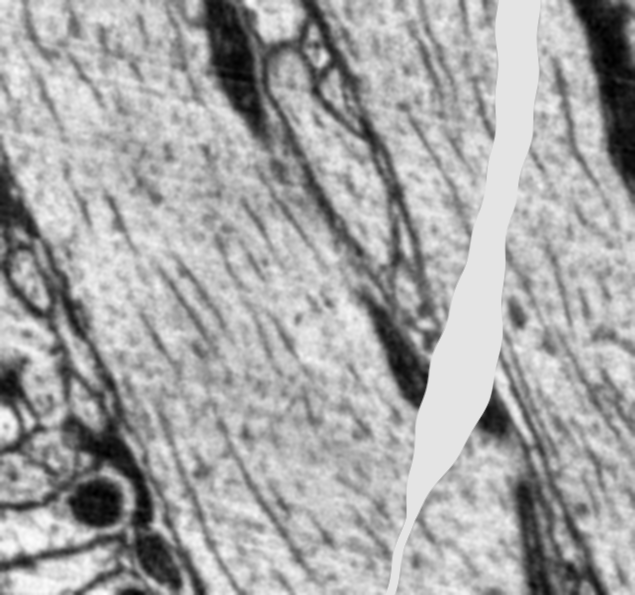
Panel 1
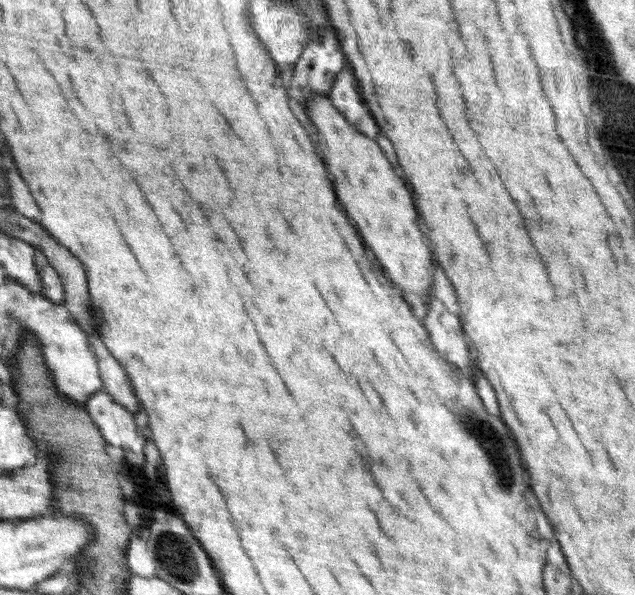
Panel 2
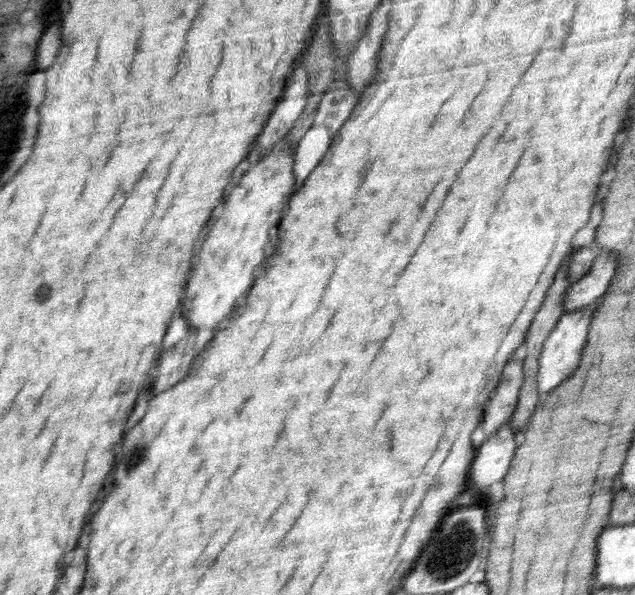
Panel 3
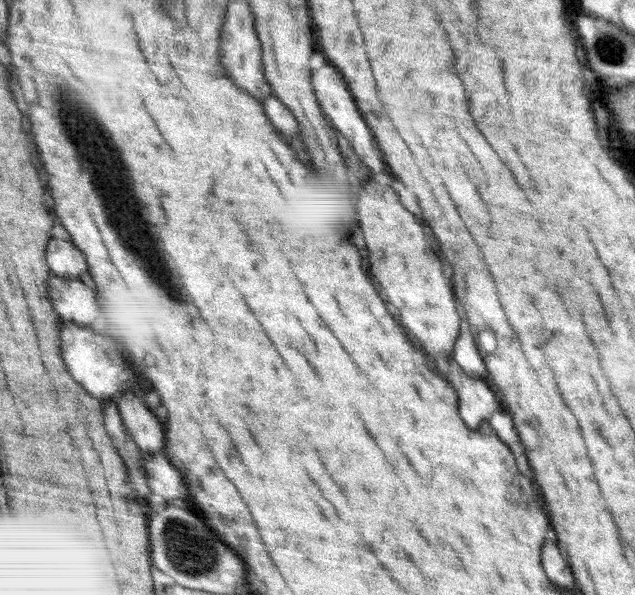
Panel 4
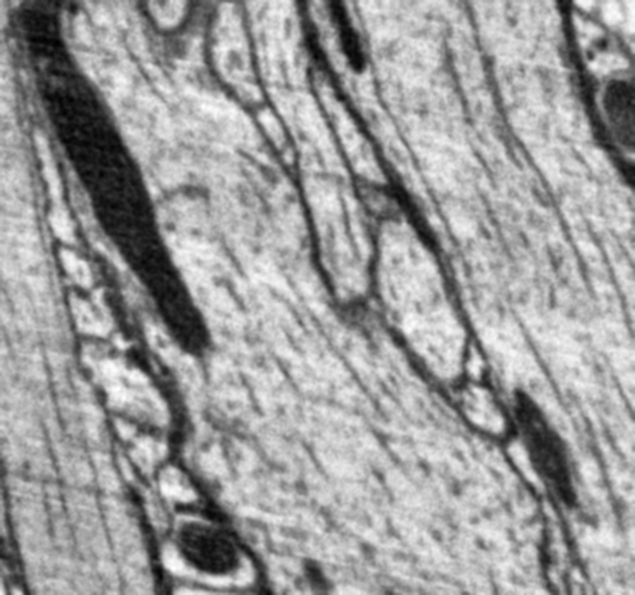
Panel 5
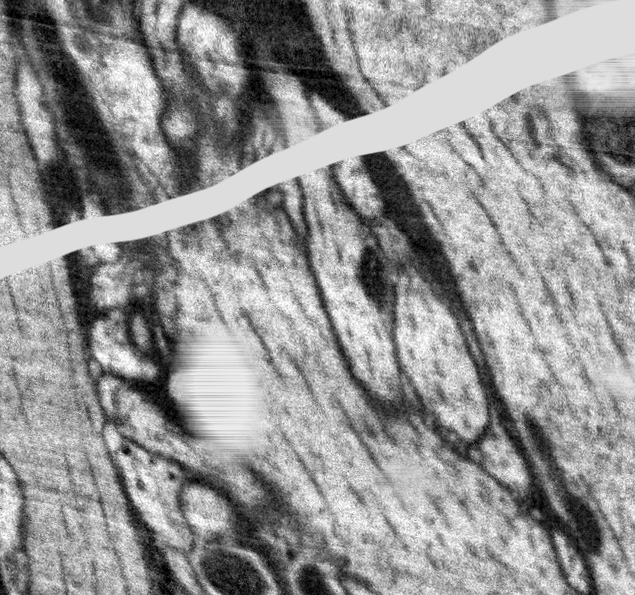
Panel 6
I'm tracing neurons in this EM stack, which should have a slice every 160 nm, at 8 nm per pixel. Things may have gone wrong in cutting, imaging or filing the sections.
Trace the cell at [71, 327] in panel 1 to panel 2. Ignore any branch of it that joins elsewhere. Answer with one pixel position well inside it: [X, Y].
[116, 382]

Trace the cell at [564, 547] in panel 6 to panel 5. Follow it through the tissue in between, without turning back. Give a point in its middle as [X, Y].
[559, 550]

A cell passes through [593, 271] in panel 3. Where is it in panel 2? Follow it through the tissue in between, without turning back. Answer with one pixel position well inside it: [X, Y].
[18, 259]

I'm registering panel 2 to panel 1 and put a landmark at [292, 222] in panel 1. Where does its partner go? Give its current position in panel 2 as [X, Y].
[314, 227]

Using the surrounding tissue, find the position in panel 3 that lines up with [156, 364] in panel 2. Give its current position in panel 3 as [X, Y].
[478, 364]

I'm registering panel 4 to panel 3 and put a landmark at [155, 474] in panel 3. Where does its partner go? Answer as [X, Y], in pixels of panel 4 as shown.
[479, 474]

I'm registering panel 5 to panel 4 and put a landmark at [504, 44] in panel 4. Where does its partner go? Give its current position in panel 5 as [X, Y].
[504, 44]

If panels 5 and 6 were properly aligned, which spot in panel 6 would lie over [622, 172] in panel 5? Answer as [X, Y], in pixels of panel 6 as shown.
[623, 176]

